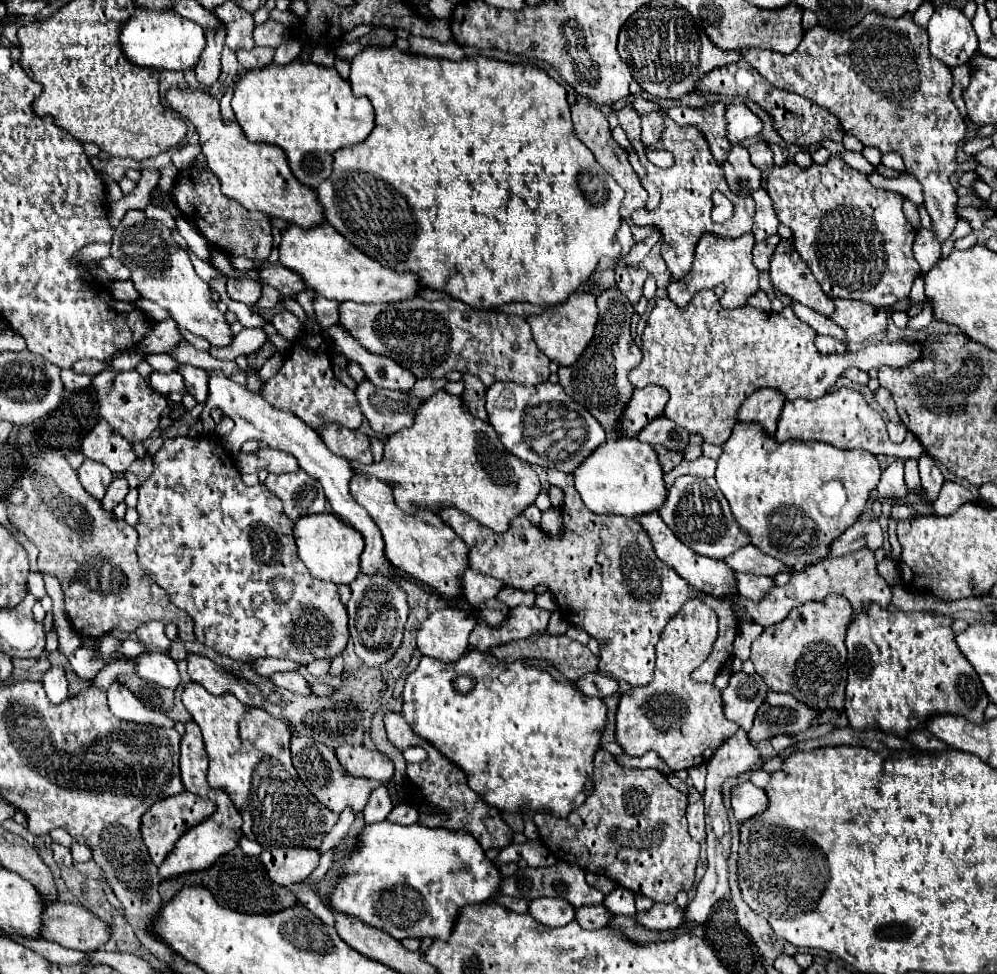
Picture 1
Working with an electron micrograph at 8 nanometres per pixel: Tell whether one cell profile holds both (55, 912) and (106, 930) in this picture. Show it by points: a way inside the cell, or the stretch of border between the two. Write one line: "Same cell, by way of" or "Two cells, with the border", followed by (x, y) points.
Same cell, by way of (81, 919)

